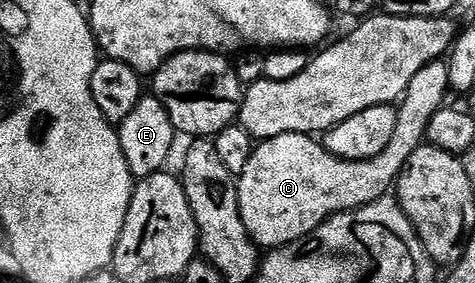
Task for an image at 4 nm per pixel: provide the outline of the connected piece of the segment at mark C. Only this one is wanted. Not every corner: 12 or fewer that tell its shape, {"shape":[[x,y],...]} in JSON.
{"shape":[[448,62],[423,65],[383,153],[335,157],[311,135],[260,140],[237,179],[261,249],[394,190],[446,106]]}

